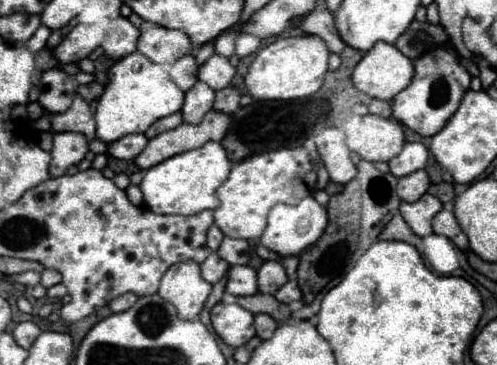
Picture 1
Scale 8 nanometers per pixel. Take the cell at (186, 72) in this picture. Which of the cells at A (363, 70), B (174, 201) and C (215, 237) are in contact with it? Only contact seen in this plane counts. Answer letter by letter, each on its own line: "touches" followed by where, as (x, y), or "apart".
A: apart
B: apart
C: apart

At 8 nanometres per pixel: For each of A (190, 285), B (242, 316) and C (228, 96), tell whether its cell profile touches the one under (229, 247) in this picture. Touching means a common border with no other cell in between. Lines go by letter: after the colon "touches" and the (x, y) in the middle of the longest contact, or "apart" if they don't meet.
A: apart
B: apart
C: apart

